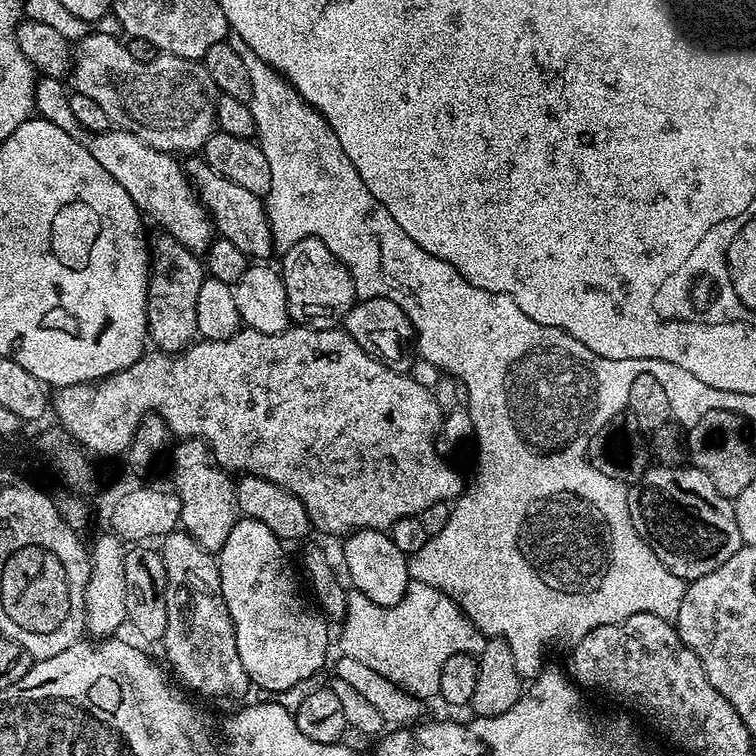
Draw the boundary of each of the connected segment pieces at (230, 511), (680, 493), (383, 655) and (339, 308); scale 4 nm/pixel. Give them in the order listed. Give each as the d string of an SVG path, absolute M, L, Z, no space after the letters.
M184 438L177 444L180 445L171 449L170 457L174 491L180 497L179 523L206 551L218 554L238 519L236 485L233 477L217 464L204 441Z
M671 464L649 466L642 478L629 487L628 505L634 530L638 530L640 537L650 546L650 550L654 550L654 554L658 554L660 561L685 582L702 578L710 574L710 570L718 570L718 566L722 566L722 562L726 562L726 558L730 558L742 546L733 501L714 490L714 482L710 482L701 468Z
M412 580L402 602L389 608L370 602L366 594L355 590L347 595L339 651L370 666L412 696L435 697L440 690L442 666L451 656L464 652L478 658L488 645L489 637L476 629L459 604L442 590L426 586L426 582Z
M316 236L302 238L302 242L294 242L294 246L283 249L284 261L278 264L280 277L286 286L286 304L288 306L288 319L293 325L305 328L334 328L343 321L346 313L357 303L356 287L352 281L350 270L336 257Z

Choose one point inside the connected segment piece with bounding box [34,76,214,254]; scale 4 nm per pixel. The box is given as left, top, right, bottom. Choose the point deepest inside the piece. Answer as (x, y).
(157, 183)

